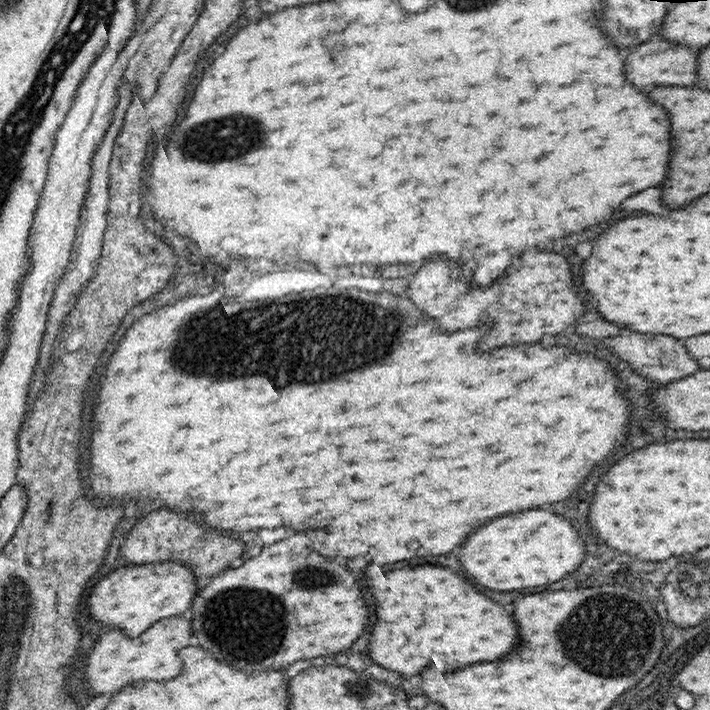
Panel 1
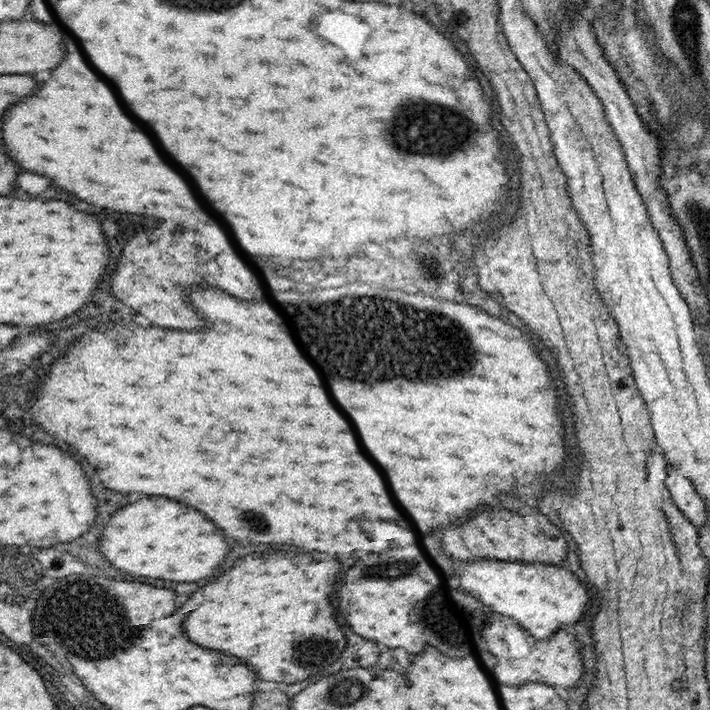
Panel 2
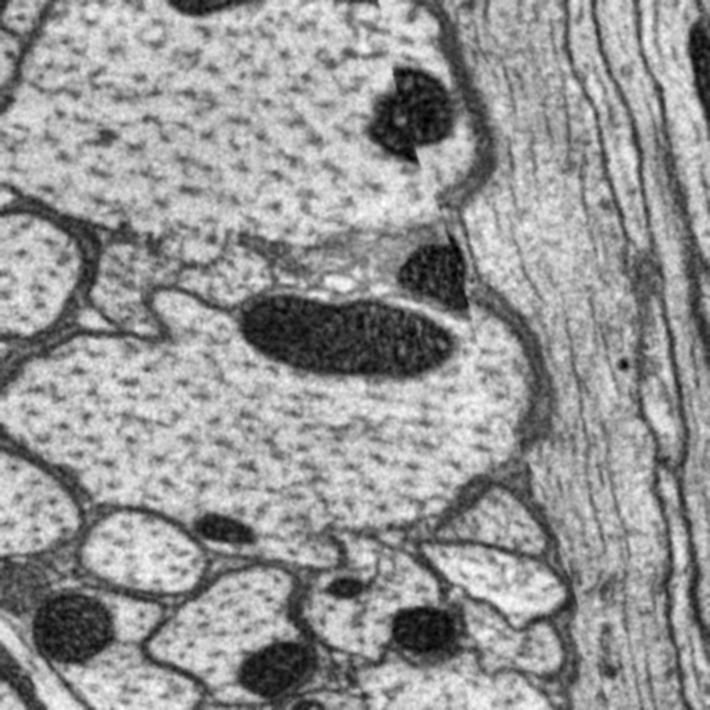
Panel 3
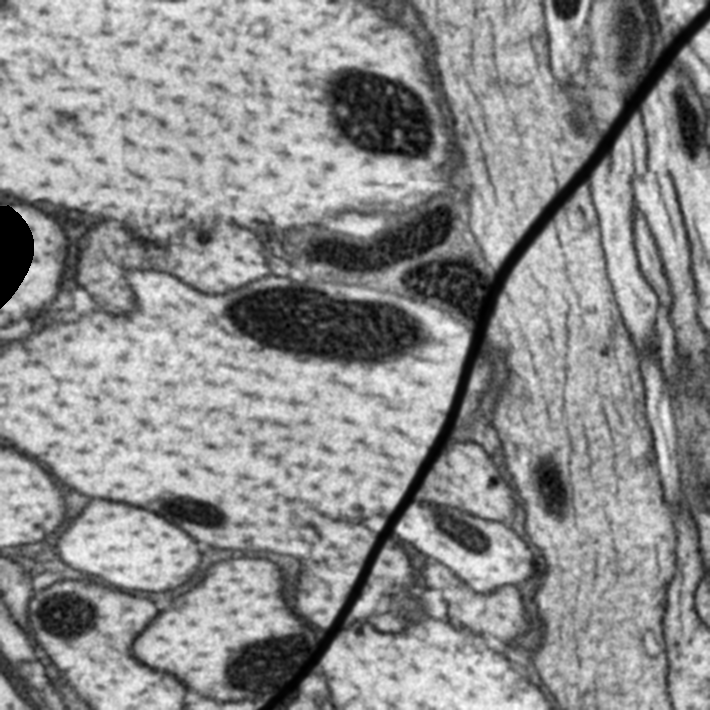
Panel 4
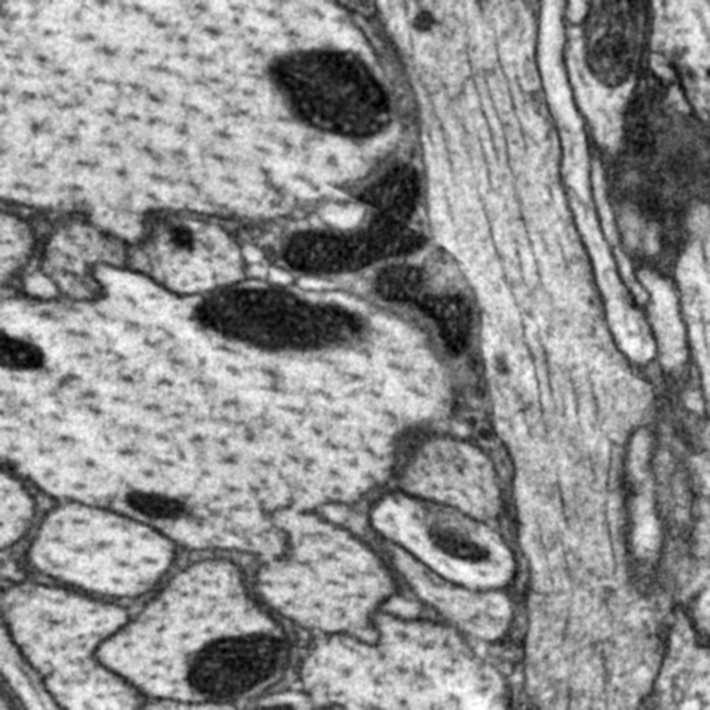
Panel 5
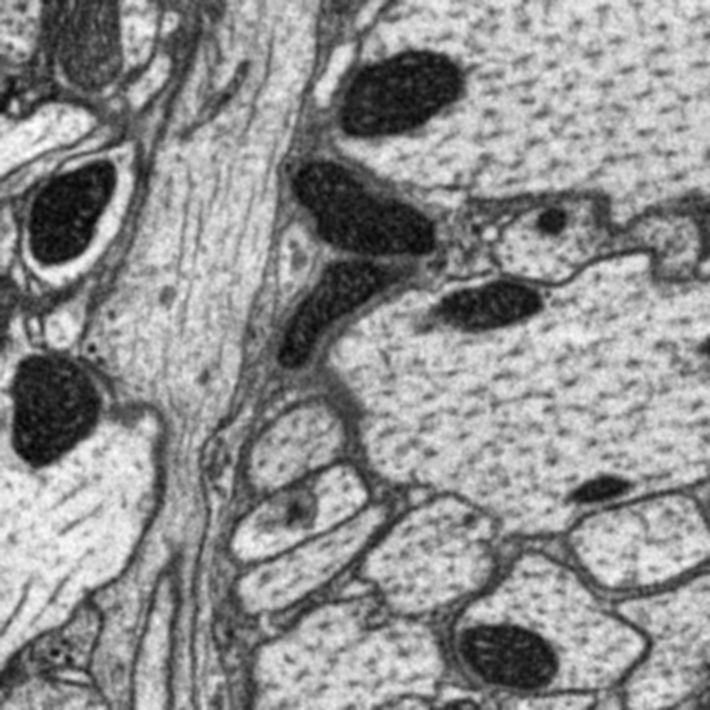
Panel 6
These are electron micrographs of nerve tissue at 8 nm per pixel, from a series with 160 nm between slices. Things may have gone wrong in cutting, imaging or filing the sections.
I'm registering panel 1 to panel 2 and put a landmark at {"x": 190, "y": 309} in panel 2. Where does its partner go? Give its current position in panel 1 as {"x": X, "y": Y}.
{"x": 527, "y": 323}

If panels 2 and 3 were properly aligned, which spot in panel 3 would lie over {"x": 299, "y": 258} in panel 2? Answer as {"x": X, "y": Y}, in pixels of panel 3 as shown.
{"x": 324, "y": 259}

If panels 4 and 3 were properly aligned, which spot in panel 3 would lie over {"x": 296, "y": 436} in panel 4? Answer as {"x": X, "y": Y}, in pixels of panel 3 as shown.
{"x": 283, "y": 443}

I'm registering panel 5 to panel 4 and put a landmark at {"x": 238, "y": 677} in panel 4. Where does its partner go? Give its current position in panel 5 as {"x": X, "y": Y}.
{"x": 228, "y": 677}

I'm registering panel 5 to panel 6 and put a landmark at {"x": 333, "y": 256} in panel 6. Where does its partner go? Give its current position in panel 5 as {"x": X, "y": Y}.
{"x": 387, "y": 263}

